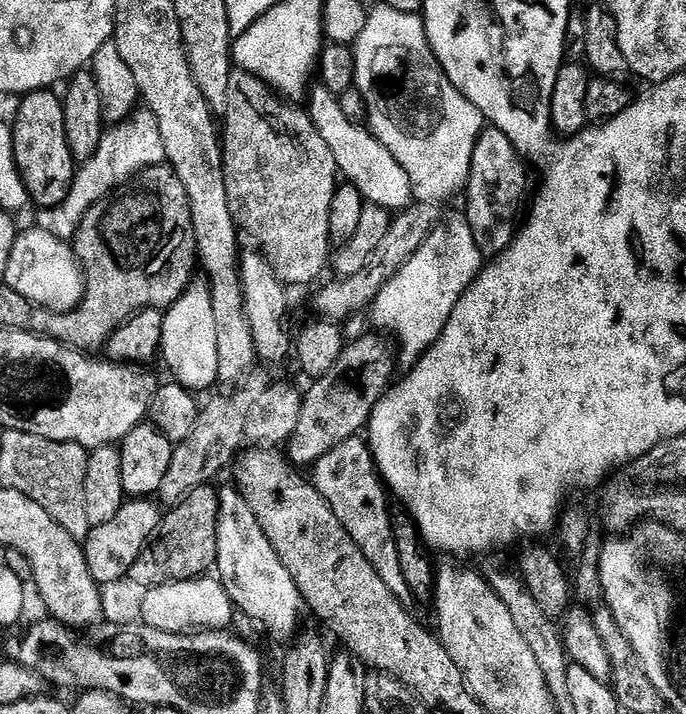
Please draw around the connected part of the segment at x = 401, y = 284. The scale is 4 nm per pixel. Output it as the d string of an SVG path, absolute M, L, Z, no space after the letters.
M463 215L444 220L431 229L420 248L377 293L370 305L372 318L378 327L385 328L380 330L393 332L400 339L408 362L419 360L442 334L458 298L480 275L480 252L481 245L476 243L476 235Z

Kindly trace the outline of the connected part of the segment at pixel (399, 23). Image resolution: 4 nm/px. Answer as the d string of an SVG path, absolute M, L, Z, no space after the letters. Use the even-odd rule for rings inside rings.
M381 6L381 8L376 9L373 7L368 14L366 30L362 30L362 34L356 39L354 51L356 54L356 82L354 88L357 93L360 91L360 96L364 99L365 106L368 107L367 127L370 129L372 136L379 141L379 144L386 146L397 163L408 172L408 177L412 183L413 197L415 197L416 200L420 199L424 202L439 205L443 196L452 200L453 197L457 195L457 192L463 193L465 189L467 189L468 179L470 178L470 166L474 158L476 139L480 136L480 133L484 131L486 121L482 113L480 113L454 85L452 85L450 78L442 70L442 66L436 60L436 55L432 53L432 48L428 45L428 35L424 29L423 19L415 12L399 12L387 6Z

